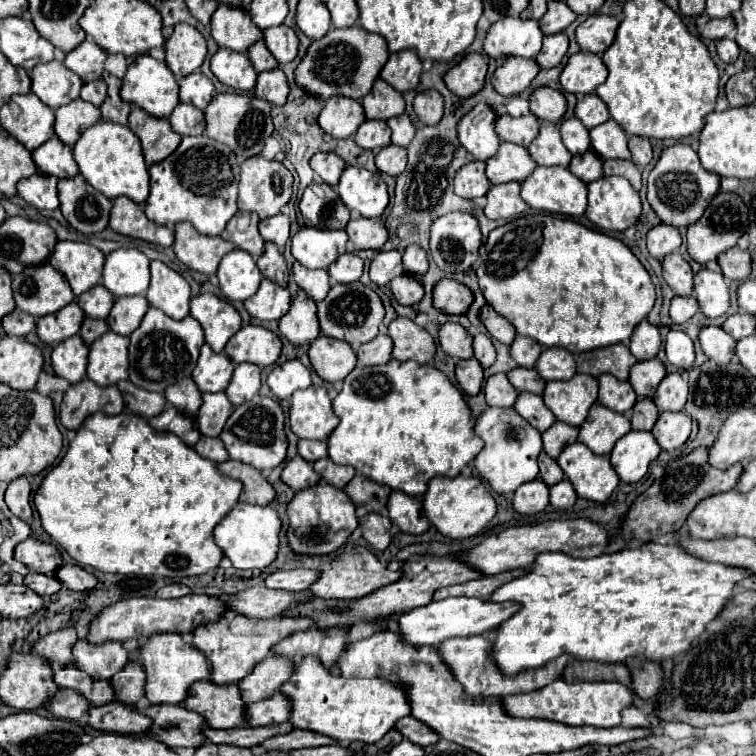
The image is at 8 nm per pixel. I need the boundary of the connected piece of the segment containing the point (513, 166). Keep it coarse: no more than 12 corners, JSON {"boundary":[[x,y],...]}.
{"boundary":[[502,142],[486,162],[492,184],[522,182],[536,168],[524,146]]}

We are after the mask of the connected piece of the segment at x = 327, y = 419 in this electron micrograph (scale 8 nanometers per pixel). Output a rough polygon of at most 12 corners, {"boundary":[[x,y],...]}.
{"boundary":[[324,386],[294,392],[290,428],[328,440],[338,416]]}

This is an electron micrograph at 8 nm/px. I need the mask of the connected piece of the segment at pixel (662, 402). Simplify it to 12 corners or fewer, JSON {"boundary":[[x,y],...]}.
{"boundary":[[668,374],[654,394],[660,412],[682,410],[688,382]]}

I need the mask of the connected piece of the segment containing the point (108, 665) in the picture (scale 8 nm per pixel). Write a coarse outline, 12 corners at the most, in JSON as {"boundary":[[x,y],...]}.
{"boundary":[[78,640],[74,664],[108,680],[128,662],[120,642]]}

